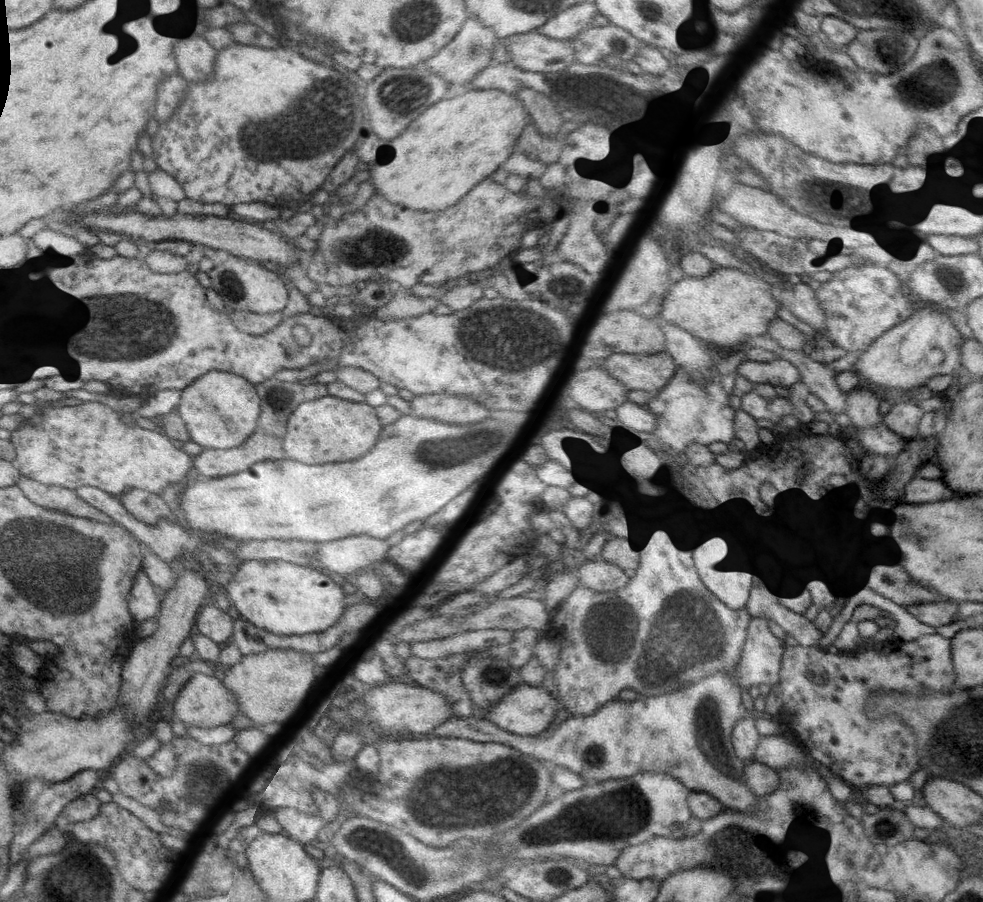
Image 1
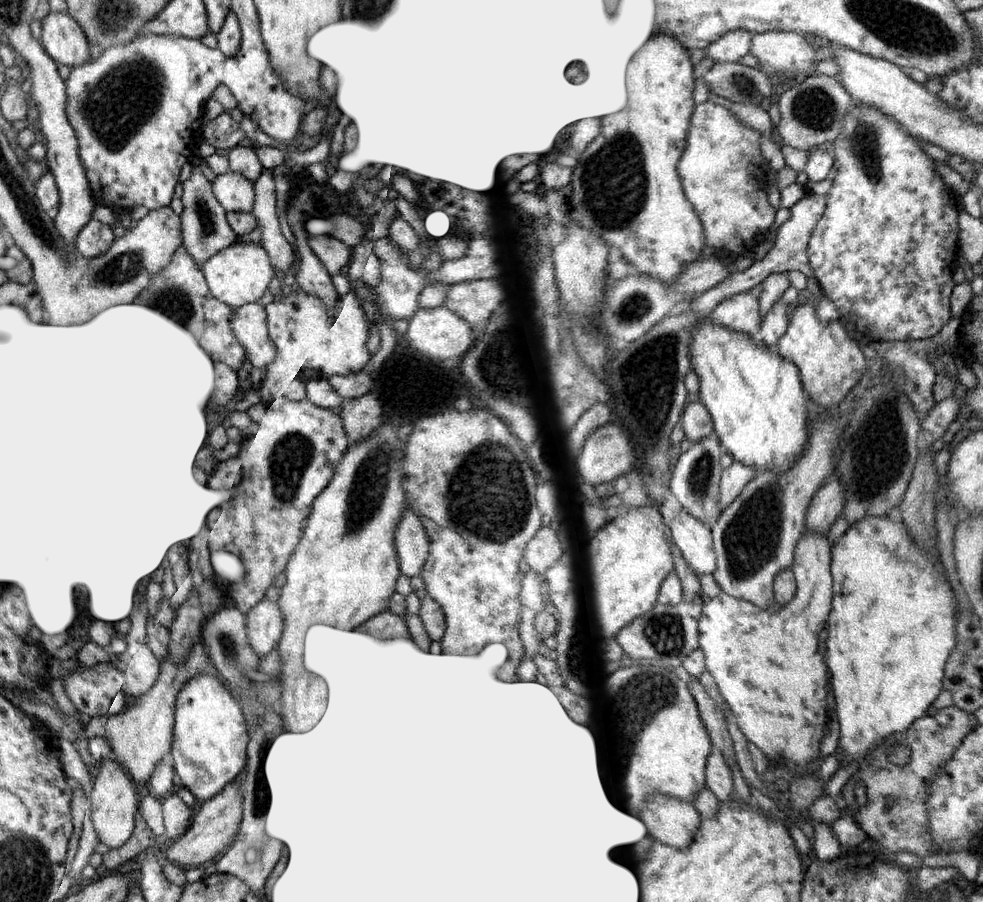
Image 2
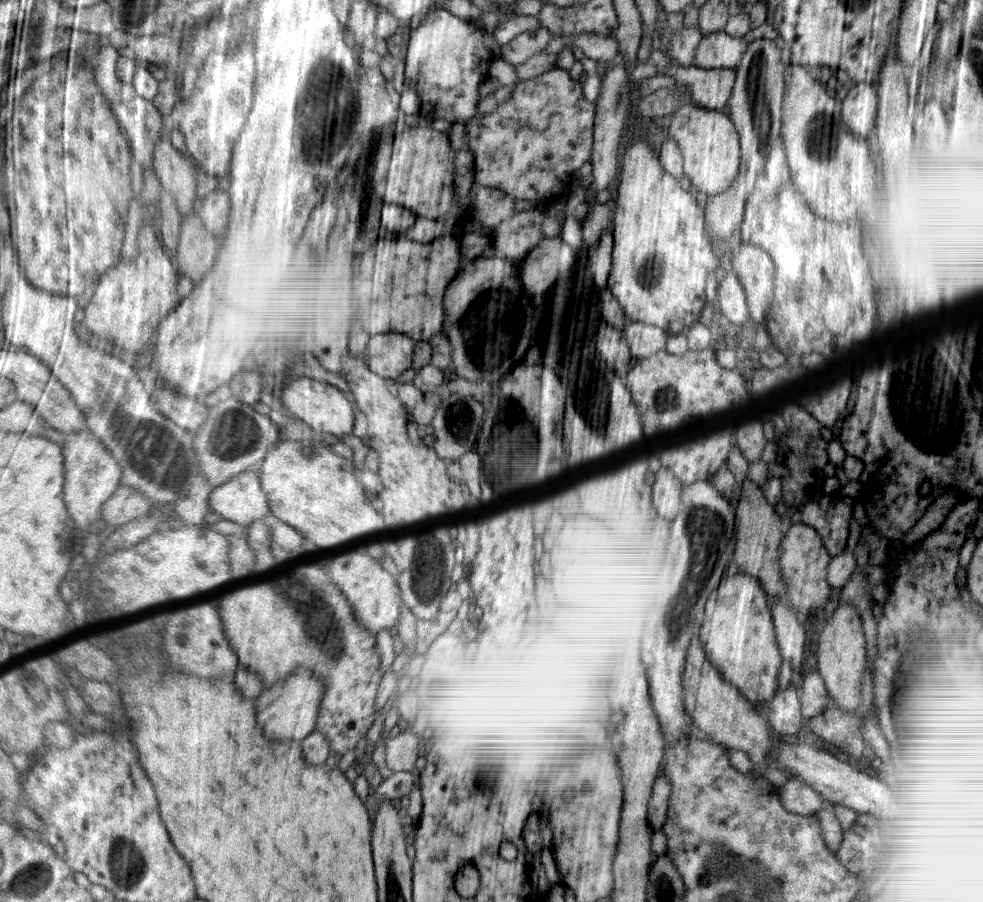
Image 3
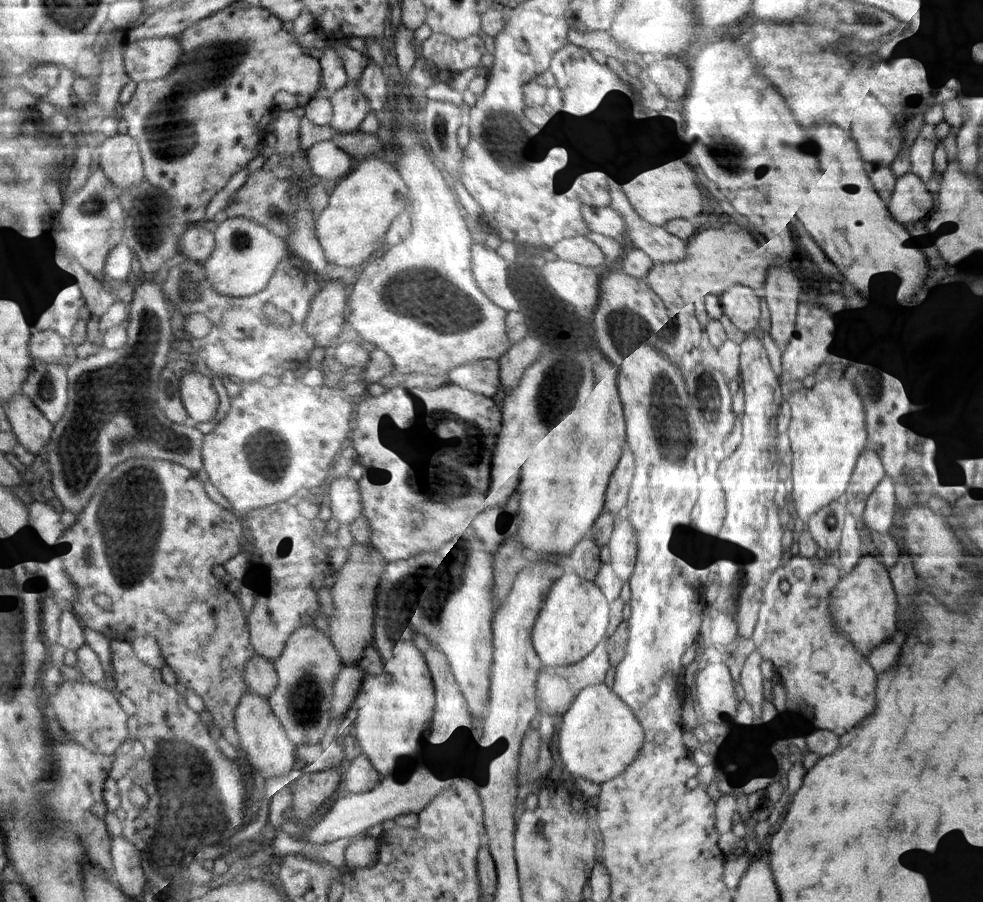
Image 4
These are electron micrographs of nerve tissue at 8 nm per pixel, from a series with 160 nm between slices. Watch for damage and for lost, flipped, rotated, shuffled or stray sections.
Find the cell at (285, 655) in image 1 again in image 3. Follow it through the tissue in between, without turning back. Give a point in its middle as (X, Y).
(757, 528)

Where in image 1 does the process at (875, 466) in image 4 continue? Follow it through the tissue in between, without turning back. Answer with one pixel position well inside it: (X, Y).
(538, 53)

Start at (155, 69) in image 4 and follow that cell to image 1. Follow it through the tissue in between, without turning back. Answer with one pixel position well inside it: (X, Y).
(954, 802)

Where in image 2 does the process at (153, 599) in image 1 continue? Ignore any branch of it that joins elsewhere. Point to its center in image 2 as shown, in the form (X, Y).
(159, 894)

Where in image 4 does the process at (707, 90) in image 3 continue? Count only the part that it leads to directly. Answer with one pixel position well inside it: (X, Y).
(326, 160)

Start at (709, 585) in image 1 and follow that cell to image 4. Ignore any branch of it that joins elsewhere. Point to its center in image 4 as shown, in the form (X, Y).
(371, 197)

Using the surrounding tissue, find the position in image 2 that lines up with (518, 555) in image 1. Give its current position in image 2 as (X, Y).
(217, 473)

